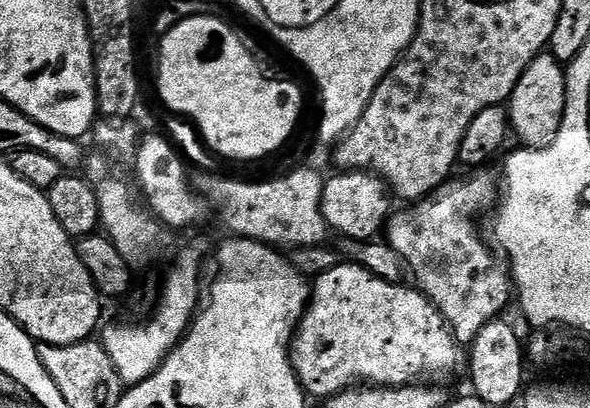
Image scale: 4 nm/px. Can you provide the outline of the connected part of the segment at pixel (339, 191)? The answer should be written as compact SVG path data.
M338 171L335 177L327 176L322 187L322 214L327 226L334 229L342 237L350 237L354 241L373 241L383 232L388 218L391 216L390 201L392 194L381 177L375 177L365 171Z

